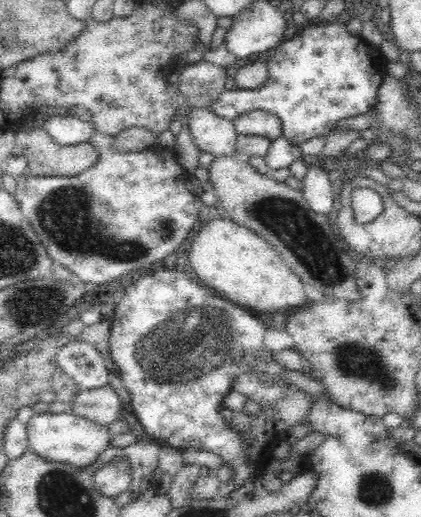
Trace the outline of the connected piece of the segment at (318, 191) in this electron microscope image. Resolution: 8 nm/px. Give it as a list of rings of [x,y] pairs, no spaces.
[[[321,166],[309,167],[301,190],[310,210],[325,217],[336,214],[333,188],[328,178],[328,173]]]

